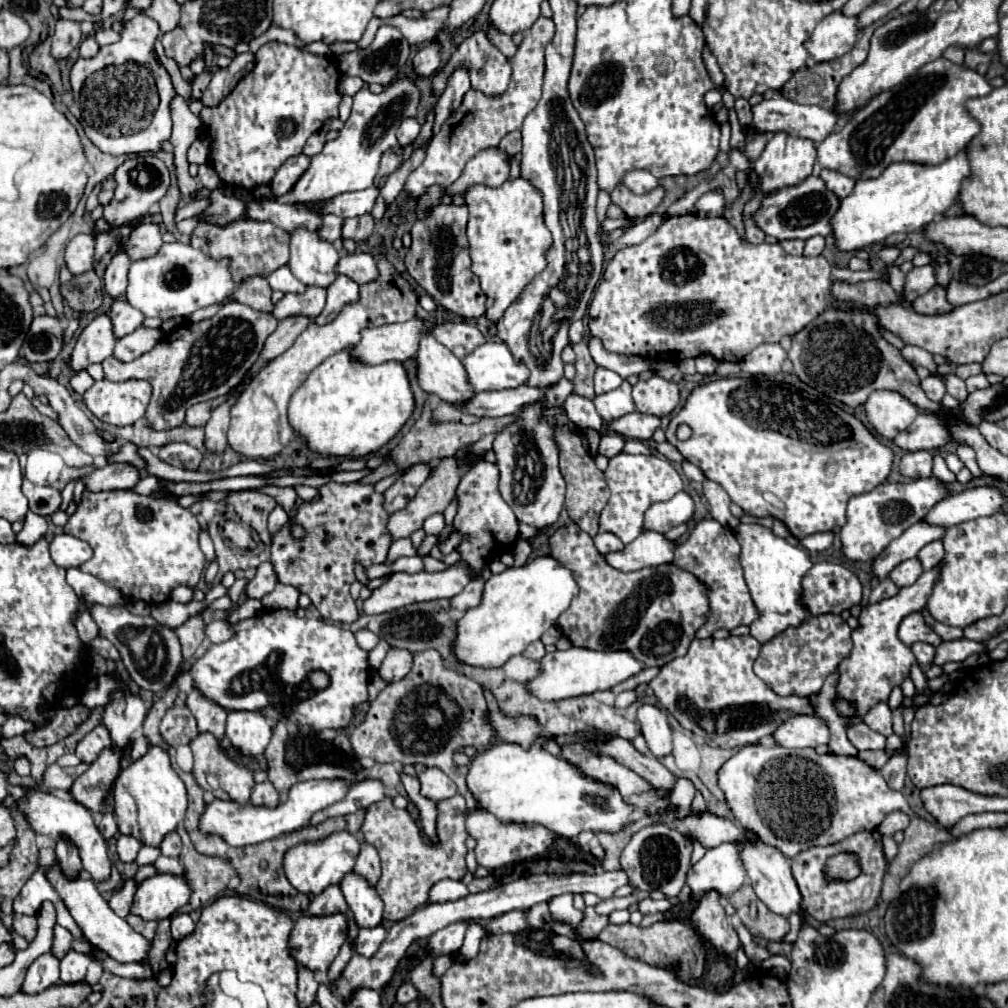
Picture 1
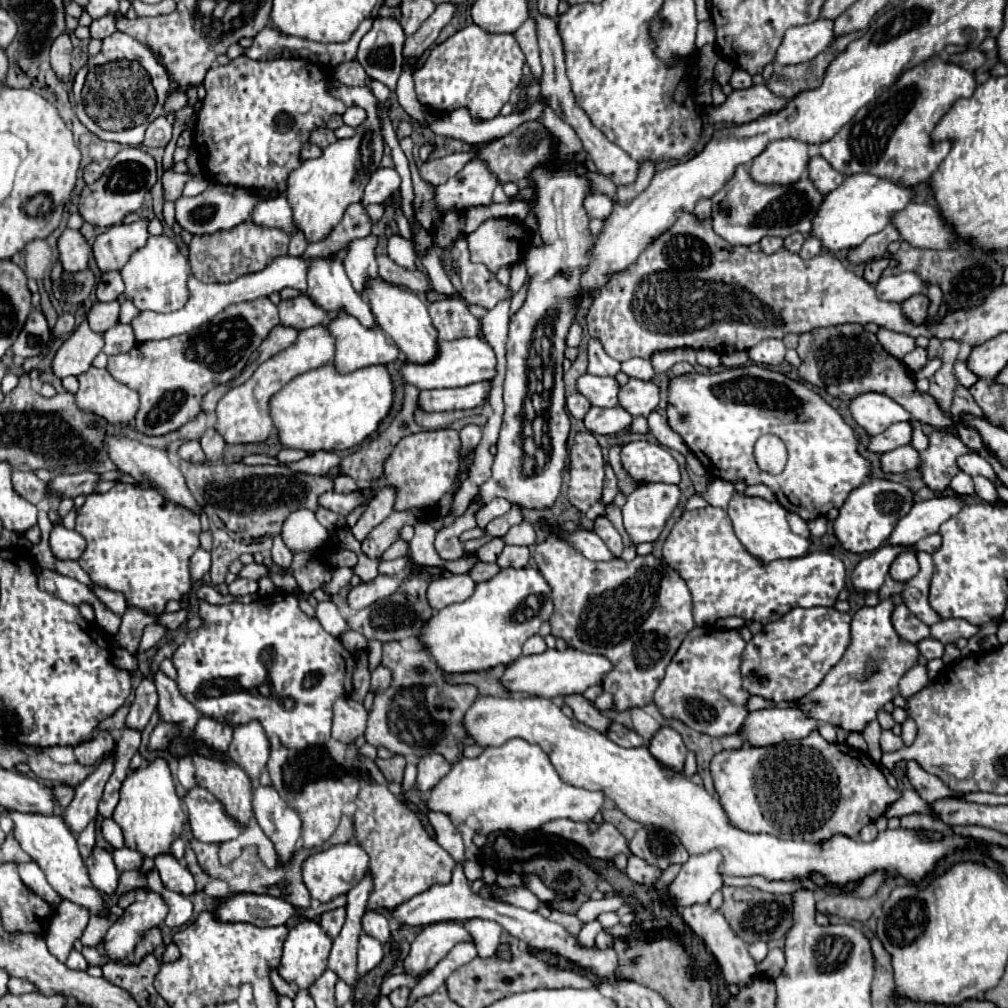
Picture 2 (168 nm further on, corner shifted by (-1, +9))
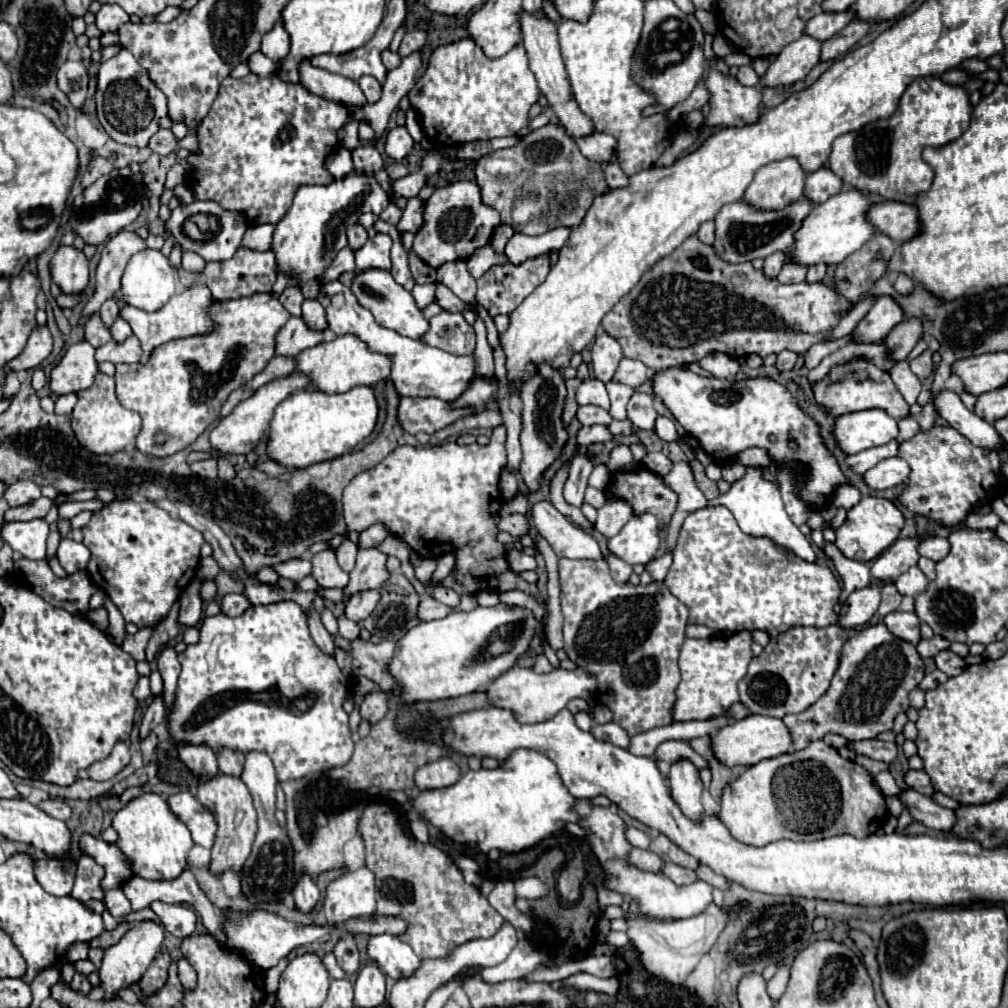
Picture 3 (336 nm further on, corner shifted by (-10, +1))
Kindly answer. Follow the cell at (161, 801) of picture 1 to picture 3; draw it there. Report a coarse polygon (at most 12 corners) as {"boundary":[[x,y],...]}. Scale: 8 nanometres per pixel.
{"boundary":[[166,796],[116,812],[116,846],[136,876],[172,880],[194,840]]}

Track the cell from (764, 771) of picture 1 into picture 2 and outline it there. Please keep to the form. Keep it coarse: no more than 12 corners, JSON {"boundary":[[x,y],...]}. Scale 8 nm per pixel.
{"boundary":[[817,730],[719,752],[733,826],[857,838],[901,796]]}

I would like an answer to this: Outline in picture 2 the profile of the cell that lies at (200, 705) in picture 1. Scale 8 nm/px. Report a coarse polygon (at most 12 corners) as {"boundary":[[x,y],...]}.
{"boundary":[[201,718],[195,734],[215,752],[227,752],[233,730]]}

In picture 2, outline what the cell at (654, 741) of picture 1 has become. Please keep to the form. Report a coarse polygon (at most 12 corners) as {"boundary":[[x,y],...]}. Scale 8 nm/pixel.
{"boundary":[[661,728],[649,750],[661,762],[683,772],[687,748],[679,732]]}

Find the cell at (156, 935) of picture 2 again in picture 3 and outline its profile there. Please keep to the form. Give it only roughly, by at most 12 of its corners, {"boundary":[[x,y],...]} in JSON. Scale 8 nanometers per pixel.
{"boundary":[[160,952],[140,978],[144,994],[164,986],[170,954]]}

